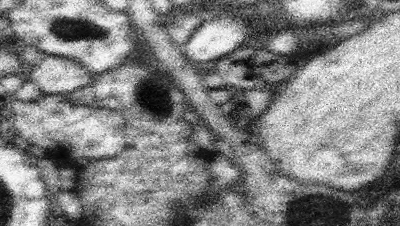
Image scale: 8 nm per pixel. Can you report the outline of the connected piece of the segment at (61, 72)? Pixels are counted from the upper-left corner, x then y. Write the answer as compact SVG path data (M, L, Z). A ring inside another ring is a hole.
M49 55L41 63L27 69L26 77L48 96L70 95L95 79L95 75L80 62L55 55Z

